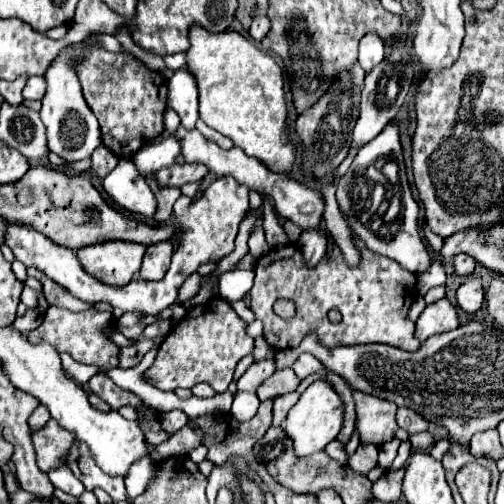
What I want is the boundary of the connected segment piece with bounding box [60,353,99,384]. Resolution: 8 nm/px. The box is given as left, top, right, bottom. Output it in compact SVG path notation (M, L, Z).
M61 353L60 359L65 373L78 381L79 384L88 383L90 378L99 372L99 369L96 366L76 362L67 353Z

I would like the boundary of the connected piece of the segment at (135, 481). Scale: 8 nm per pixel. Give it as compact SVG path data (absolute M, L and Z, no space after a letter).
M142 456L130 466L128 476L124 479L128 496L134 500L136 496L144 494L154 478L156 478L156 472L154 472L152 460L148 456Z

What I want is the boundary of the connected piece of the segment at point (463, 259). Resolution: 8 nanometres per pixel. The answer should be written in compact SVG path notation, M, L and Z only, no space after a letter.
M466 254L454 256L454 272L458 276L470 276L474 272L474 268L476 268L476 262L472 262L470 256L466 256Z

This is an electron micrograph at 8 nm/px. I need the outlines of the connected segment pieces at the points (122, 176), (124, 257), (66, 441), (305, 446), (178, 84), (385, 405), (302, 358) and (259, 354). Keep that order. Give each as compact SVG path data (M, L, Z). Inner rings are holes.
M120 160L118 166L102 180L106 194L122 208L142 216L154 216L156 198L144 176L130 160Z
M100 242L78 250L84 270L108 286L124 286L140 270L146 246L136 242Z
M50 420L44 430L32 434L34 450L36 450L36 464L38 468L48 474L50 470L62 466L66 462L68 450L74 442L74 434L64 430L56 420Z
M316 380L304 390L300 400L290 408L288 418L284 420L282 428L294 440L296 456L310 456L310 454L324 450L326 444L336 440L338 432L342 430L342 424L344 424L344 402L342 402L342 398L336 394L336 390L332 388L330 382Z
M186 68L176 70L170 78L168 106L178 112L184 128L194 128L198 120L198 86Z
M354 390L356 426L362 444L382 444L392 440L396 426L396 404L380 400L372 394Z
M300 354L300 356L296 358L296 362L292 364L292 370L294 370L294 374L302 380L302 378L306 378L308 374L314 374L314 372L322 370L322 366L320 366L320 362L318 362L312 354Z
M258 336L254 340L254 350L252 350L254 360L264 360L266 356L272 356L272 348L266 344L266 340L262 336Z

